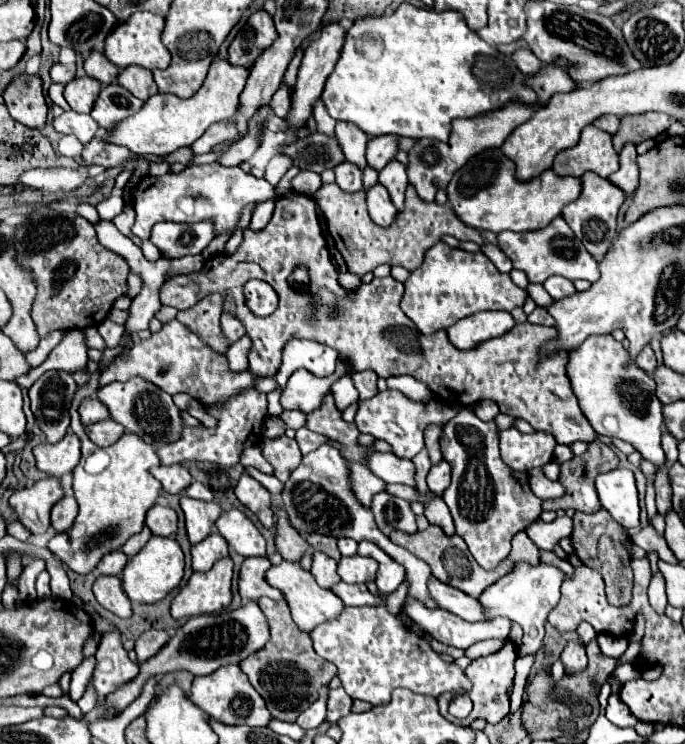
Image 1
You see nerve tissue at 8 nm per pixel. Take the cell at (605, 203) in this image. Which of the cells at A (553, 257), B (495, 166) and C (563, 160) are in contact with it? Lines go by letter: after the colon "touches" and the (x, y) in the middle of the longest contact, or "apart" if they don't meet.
A: touches (574, 235)
B: touches (575, 199)
C: touches (594, 173)

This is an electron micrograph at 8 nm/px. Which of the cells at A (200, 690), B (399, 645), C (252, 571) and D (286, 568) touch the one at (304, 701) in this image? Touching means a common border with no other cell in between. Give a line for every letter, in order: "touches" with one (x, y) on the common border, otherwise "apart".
A: touches (255, 690)
B: touches (320, 655)
C: touches (270, 598)
D: touches (293, 619)

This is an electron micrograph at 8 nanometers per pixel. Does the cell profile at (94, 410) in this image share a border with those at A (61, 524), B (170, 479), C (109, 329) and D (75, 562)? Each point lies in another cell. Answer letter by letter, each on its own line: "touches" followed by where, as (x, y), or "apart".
A: apart
B: apart
C: apart
D: touches (78, 408)

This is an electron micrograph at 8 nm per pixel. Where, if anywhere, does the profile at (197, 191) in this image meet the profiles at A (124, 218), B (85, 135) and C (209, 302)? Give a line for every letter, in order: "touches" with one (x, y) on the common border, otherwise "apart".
A: touches (133, 222)
B: apart
C: apart

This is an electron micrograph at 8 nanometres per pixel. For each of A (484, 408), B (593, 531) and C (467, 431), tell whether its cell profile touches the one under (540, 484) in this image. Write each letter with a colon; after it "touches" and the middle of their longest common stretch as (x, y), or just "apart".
A: apart
B: apart
C: touches (532, 490)

